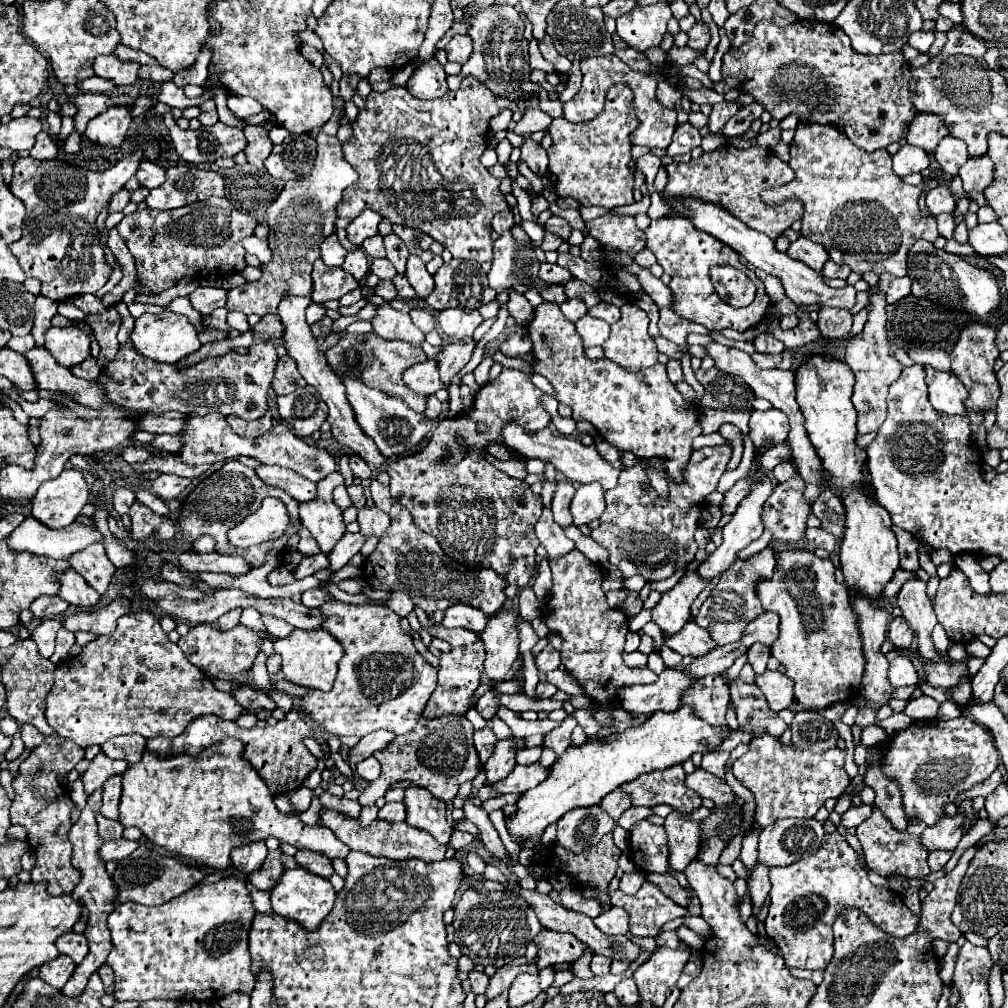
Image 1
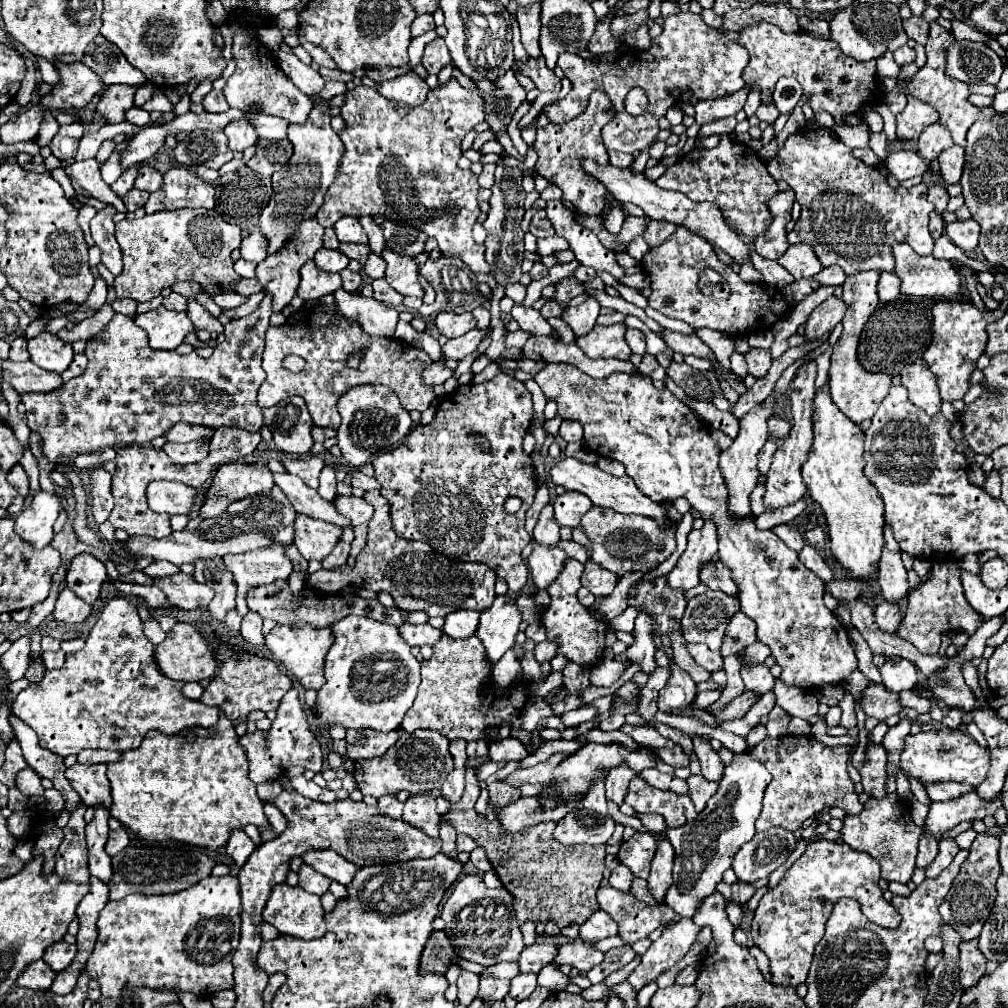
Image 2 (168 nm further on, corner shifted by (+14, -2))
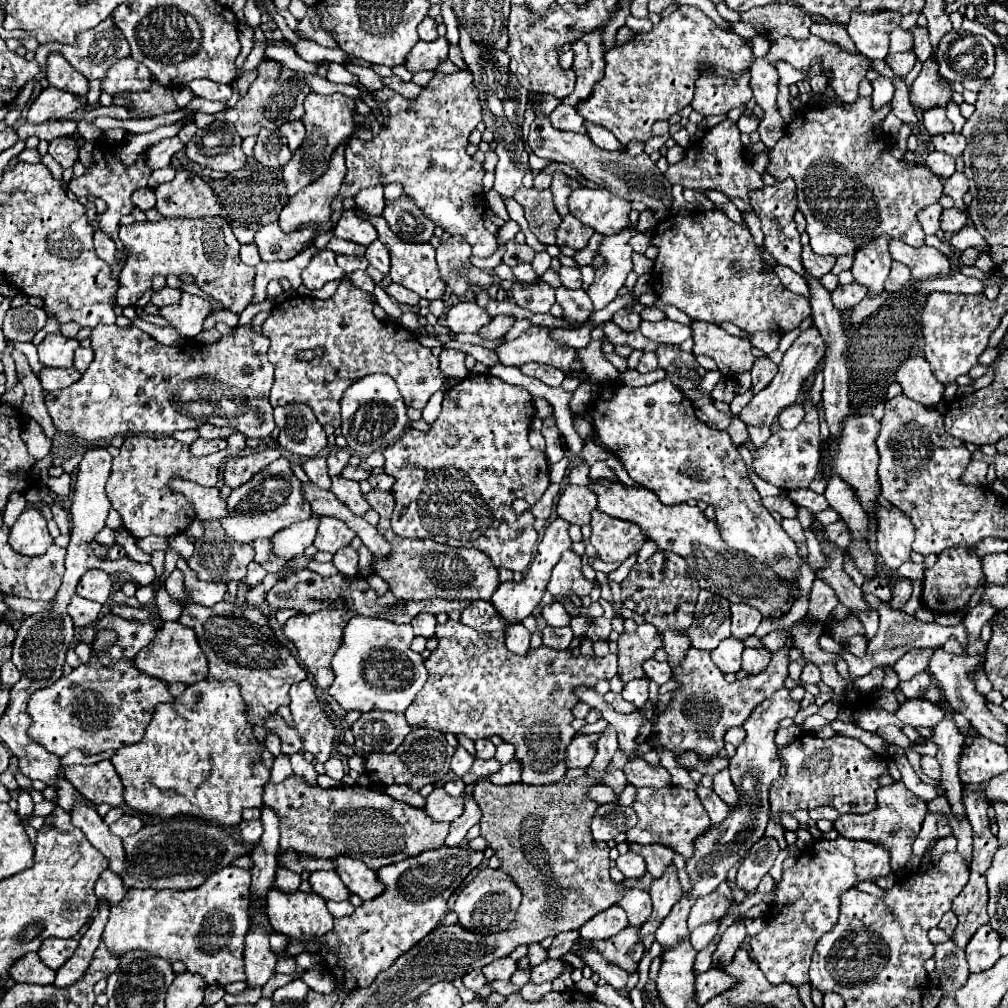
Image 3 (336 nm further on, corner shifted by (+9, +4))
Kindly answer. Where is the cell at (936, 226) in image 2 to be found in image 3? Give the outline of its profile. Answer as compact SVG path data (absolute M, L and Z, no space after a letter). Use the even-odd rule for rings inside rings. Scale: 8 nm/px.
M932 204L932 206L924 208L922 212L918 212L918 220L926 234L936 234L940 230L940 214L942 214L940 204Z

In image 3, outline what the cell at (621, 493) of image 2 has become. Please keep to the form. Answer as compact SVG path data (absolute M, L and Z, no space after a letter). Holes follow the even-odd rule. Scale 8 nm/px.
M590 480L588 484L590 490L596 492L598 496L598 510L638 524L642 532L650 536L650 540L654 540L662 550L682 556L690 566L690 570L696 574L700 588L728 596L730 602L748 604L760 610L764 616L766 612L770 610L774 612L774 608L782 604L782 596L786 596L786 584L778 584L770 568L766 568L766 564L758 564L752 556L734 550L730 554L730 548L718 536L716 524L712 520L706 520L698 506L690 506L686 502L662 504L656 492L652 492L650 488L628 486L622 484L620 480L616 482L606 480L606 482L608 484L604 484L604 480Z

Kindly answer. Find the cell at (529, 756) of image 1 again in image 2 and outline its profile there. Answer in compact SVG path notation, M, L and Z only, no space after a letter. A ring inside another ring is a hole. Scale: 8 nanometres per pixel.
M485 762L485 764L479 764L475 770L477 770L477 778L479 782L485 782L493 772L497 772L499 768L503 768L505 762Z

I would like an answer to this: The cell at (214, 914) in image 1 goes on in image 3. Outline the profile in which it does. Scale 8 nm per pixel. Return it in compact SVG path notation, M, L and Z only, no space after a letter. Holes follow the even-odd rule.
M226 866L208 876L208 880L190 890L154 890L130 888L128 894L110 908L110 920L102 942L114 956L142 950L160 956L170 964L182 962L206 984L226 986L242 980L242 950L248 930L250 872Z

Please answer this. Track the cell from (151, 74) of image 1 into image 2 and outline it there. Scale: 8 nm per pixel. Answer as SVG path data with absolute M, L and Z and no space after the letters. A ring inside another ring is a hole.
M101 34L85 48L85 56L81 60L95 74L99 74L103 86L111 84L141 84L145 80L143 72L133 68L121 50L115 44L109 44Z

